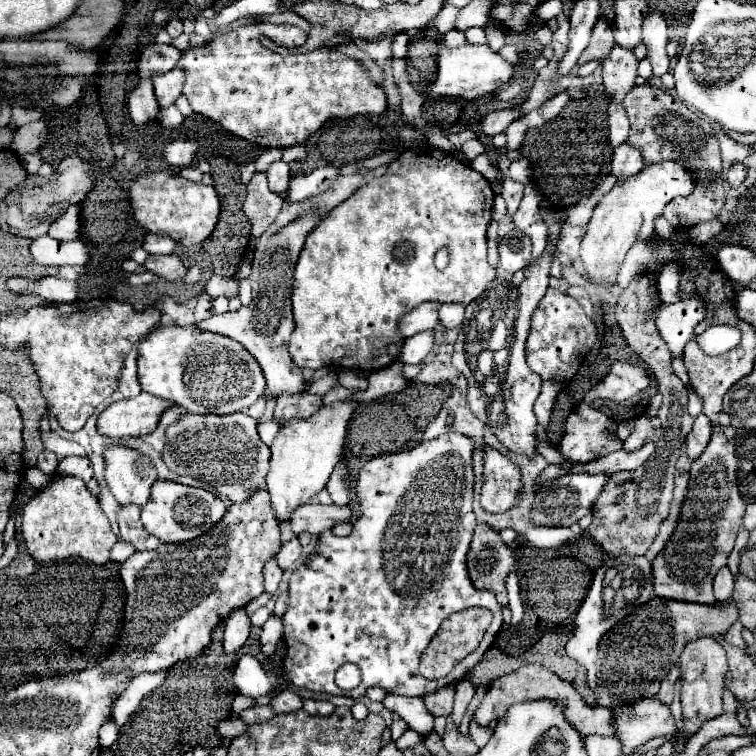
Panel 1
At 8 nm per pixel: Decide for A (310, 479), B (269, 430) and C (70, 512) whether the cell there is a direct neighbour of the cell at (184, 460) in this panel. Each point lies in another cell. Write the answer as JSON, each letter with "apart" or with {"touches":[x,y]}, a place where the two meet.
{"A":{"touches":[268,466]},"B":{"touches":[259,436]},"C":"apart"}

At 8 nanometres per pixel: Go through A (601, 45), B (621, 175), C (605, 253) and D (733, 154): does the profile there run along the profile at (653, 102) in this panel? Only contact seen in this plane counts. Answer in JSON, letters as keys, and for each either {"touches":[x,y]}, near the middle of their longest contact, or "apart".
{"A":"apart","B":{"touches":[638,149]},"C":{"touches":[687,172]},"D":{"touches":[717,139]}}

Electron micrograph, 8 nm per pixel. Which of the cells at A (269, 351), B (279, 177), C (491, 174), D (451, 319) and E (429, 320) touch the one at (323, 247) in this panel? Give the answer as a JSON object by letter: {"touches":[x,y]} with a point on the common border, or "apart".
{"A":{"touches":[292,295]},"B":"apart","C":{"touches":[484,177]},"D":{"touches":[454,301]},"E":{"touches":[411,310]}}

